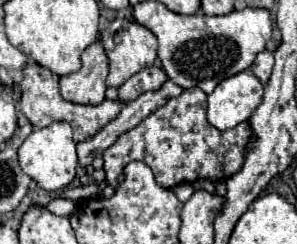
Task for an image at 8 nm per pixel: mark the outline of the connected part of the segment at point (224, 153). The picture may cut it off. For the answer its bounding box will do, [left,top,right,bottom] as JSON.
[104,88,252,190]

